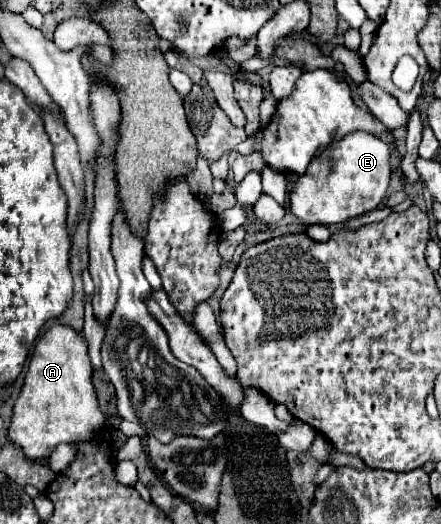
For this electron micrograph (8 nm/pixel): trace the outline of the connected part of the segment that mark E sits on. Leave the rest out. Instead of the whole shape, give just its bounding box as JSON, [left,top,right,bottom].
[290,131,392,225]

